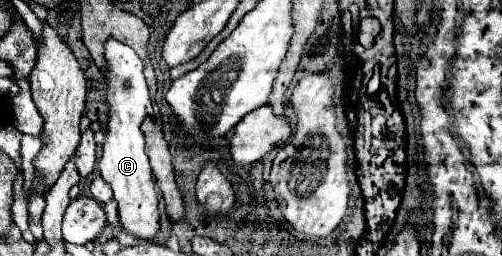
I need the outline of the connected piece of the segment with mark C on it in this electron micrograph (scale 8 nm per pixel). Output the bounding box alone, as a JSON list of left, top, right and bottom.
[98,37,162,239]

